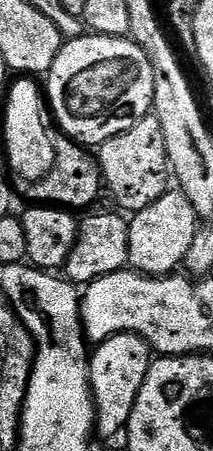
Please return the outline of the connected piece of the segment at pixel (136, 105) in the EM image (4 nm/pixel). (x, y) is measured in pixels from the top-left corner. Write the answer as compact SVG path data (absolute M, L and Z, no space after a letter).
M86 34L65 40L55 62L47 73L47 104L51 116L58 120L60 131L71 140L86 146L100 146L111 138L131 130L135 122L150 115L155 94L155 72L147 53L132 38L123 36L98 36Z

